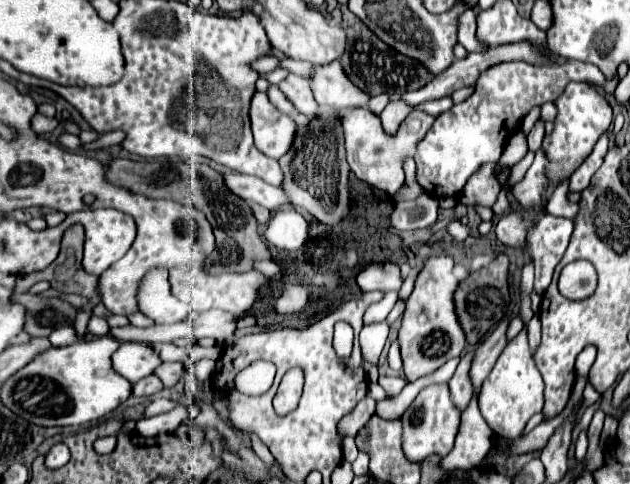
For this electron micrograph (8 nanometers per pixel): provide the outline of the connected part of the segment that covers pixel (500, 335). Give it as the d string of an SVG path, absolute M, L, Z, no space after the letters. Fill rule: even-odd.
M507 320L499 322L495 326L495 330L485 336L485 340L477 346L475 350L475 356L473 356L473 362L471 362L471 372L469 372L469 378L471 378L471 384L473 384L473 392L475 396L479 396L481 392L481 384L483 380L489 376L491 368L495 366L499 354L503 352L507 340L505 340L505 330L507 330Z

